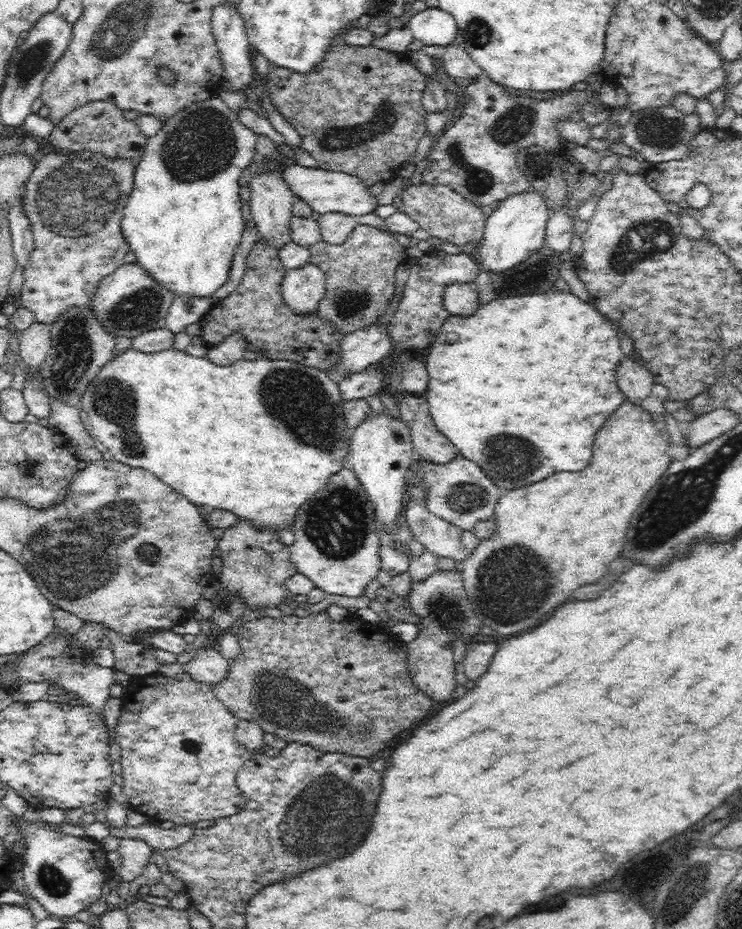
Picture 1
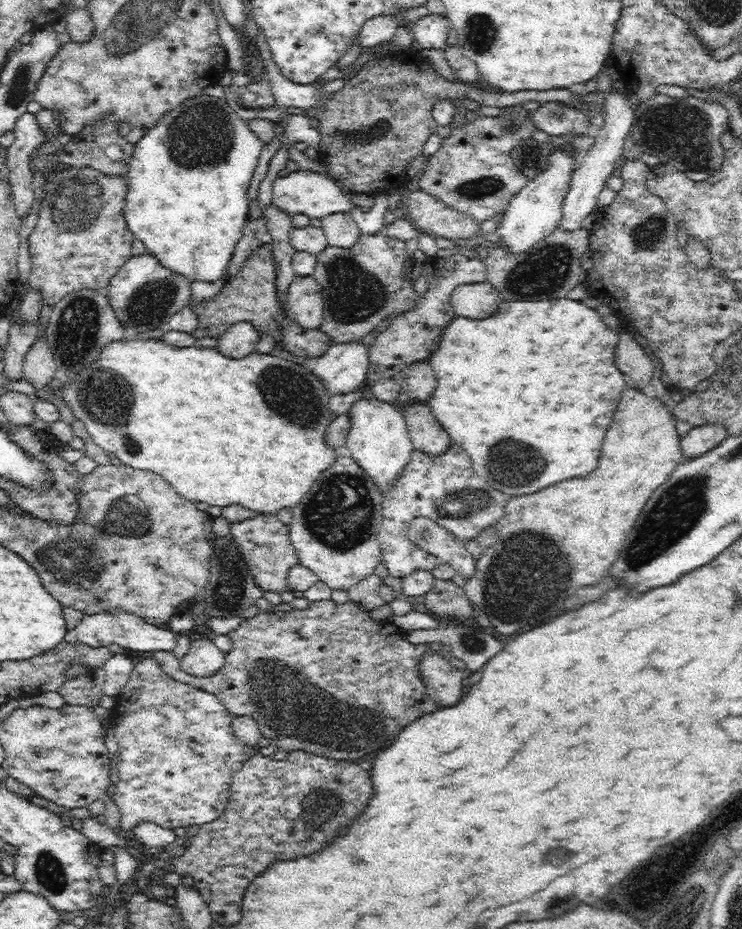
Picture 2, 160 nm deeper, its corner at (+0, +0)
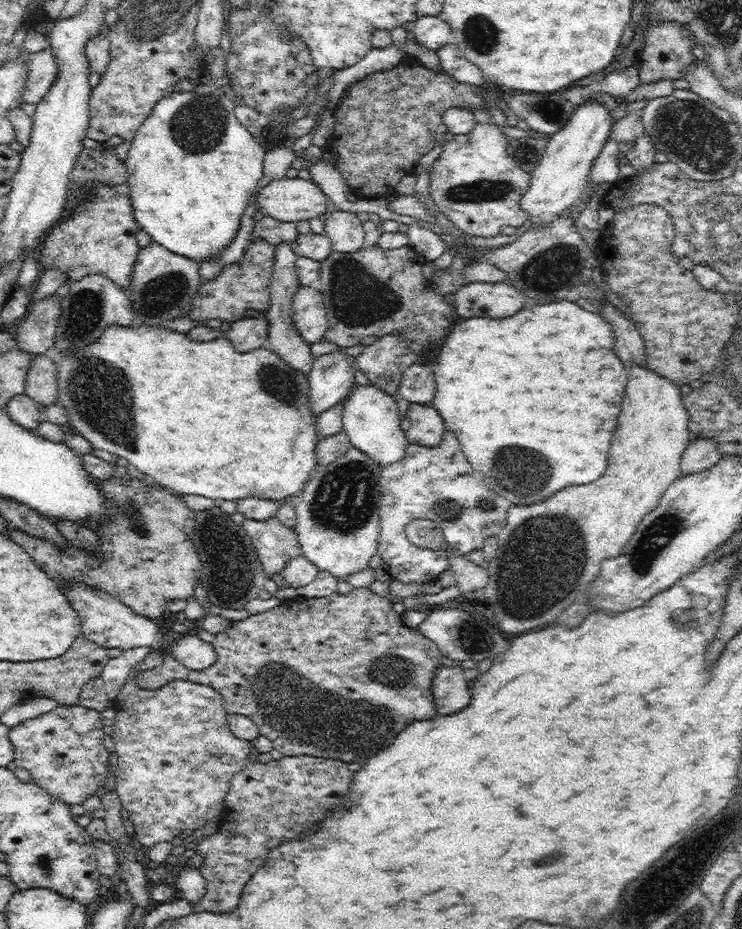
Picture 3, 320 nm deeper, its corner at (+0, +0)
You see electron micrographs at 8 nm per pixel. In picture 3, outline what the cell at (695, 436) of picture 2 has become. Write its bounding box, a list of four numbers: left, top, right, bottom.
[681,436,721,474]

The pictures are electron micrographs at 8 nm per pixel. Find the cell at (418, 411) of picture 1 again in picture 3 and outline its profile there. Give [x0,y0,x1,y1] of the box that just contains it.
[405,403,447,446]

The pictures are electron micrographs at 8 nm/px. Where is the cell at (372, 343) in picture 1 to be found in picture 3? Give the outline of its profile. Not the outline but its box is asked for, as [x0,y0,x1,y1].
[307,352,356,417]

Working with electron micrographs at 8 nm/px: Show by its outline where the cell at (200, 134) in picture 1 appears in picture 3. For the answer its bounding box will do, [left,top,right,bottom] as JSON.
[126,82,267,262]

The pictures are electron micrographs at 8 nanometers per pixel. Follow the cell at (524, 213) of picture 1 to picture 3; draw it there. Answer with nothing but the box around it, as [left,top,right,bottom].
[520,100,614,229]

